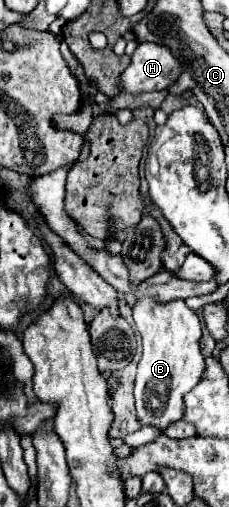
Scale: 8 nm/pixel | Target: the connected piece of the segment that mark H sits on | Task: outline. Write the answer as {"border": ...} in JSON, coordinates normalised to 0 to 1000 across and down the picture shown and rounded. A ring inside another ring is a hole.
{"border":[[[620,83],[568,130],[524,146],[524,185],[629,185],[672,178],[716,178],[786,146],[777,118],[664,83]]]}

